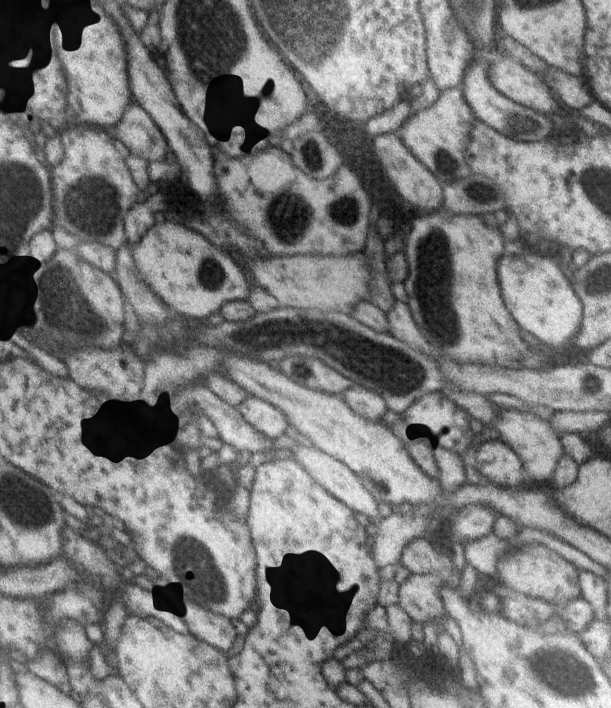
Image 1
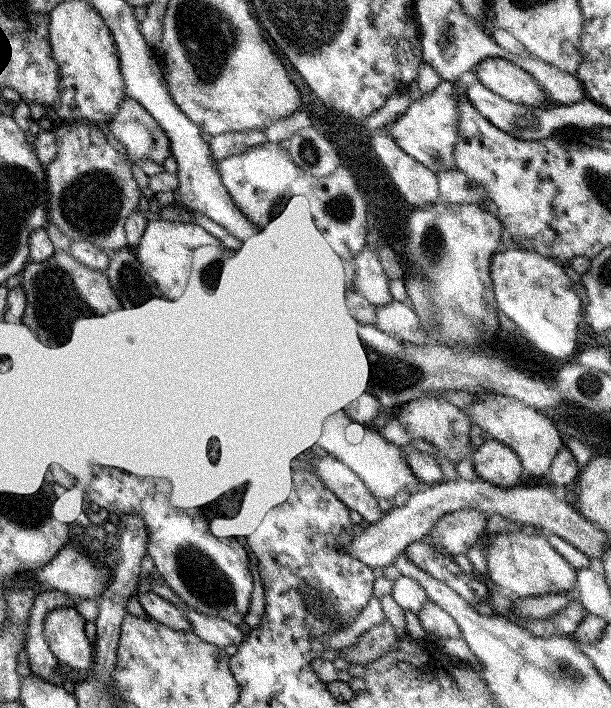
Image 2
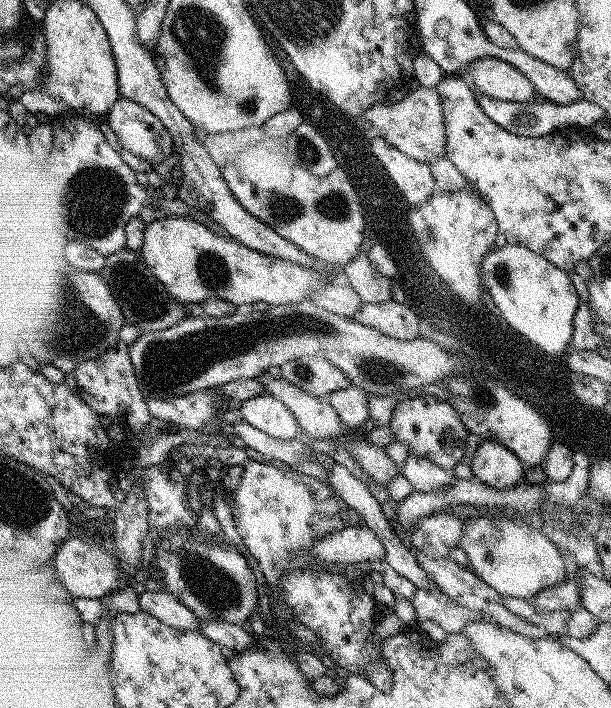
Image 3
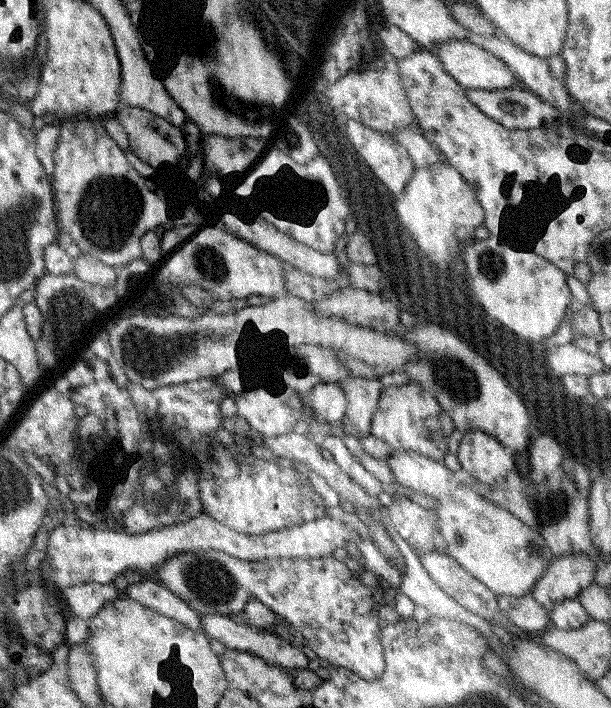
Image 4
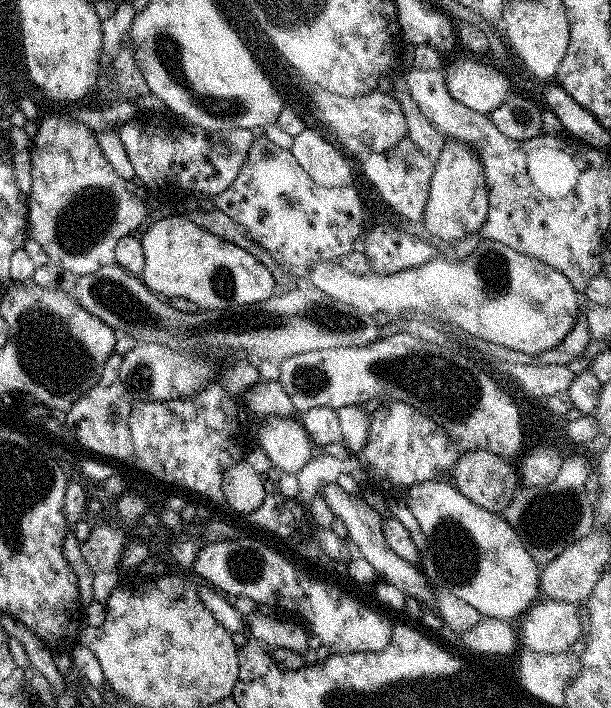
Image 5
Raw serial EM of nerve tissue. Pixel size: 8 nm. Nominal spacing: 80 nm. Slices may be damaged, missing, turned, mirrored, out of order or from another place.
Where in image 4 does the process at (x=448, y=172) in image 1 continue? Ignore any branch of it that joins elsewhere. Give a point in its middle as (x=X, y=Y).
(x=377, y=99)

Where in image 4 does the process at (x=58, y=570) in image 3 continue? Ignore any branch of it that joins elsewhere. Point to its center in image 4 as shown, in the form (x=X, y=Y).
(x=76, y=556)

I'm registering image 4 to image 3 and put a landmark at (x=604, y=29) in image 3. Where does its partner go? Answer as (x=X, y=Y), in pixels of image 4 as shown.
(x=596, y=23)

